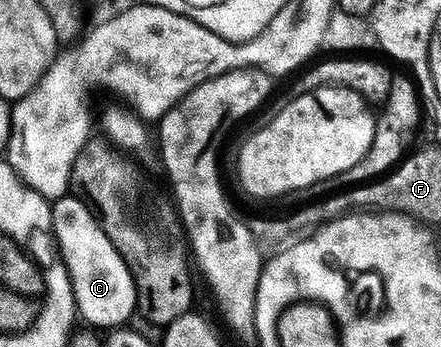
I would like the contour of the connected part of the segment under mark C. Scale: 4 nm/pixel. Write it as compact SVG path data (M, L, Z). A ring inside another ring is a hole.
M66 194L60 196L51 204L53 210L53 238L57 241L57 250L61 254L61 261L65 264L67 274L71 278L73 287L73 297L77 303L77 315L83 321L86 320L94 329L116 330L122 326L128 325L132 316L137 312L137 287L133 281L131 270L127 270L127 262L111 246L111 238L103 234L97 219L93 217L92 210L82 202L78 196Z

